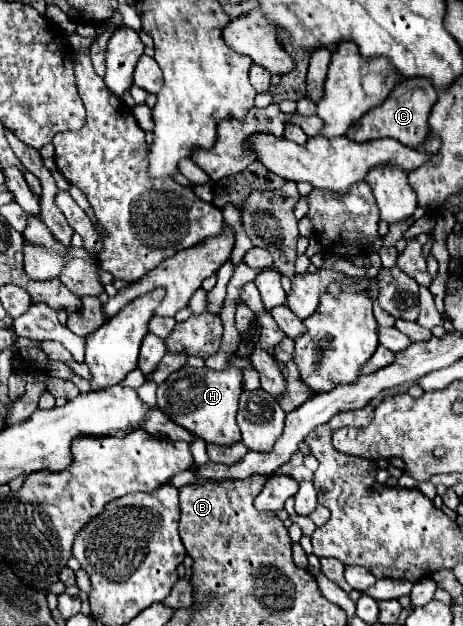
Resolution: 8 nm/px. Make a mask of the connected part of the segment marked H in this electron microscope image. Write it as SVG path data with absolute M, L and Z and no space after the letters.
M226 365L222 371L214 371L208 367L180 367L174 371L162 385L158 385L158 409L166 413L174 423L192 431L196 437L206 443L230 445L240 441L238 425L236 425L236 409L238 397L244 391L244 375L234 365Z

